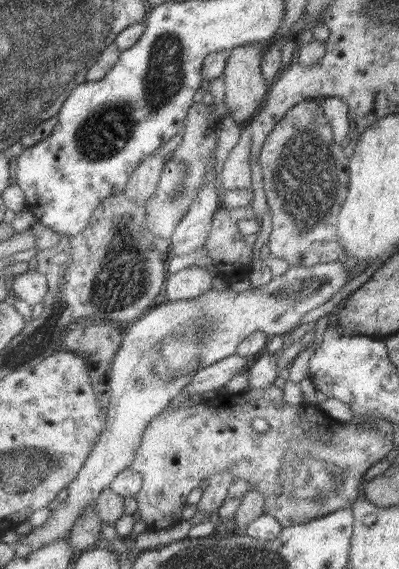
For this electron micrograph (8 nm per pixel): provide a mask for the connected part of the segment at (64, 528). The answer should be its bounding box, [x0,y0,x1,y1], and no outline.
[18,260,349,551]

